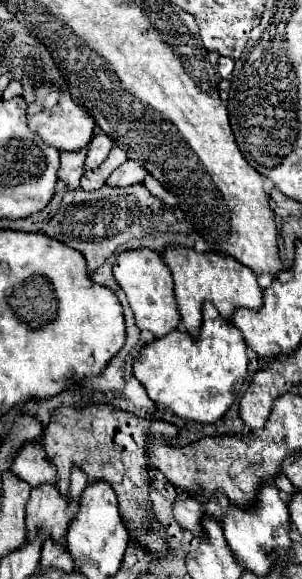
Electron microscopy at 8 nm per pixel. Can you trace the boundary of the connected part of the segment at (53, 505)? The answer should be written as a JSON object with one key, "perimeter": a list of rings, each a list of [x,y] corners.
{"perimeter":[[[72,469],[68,495],[62,495],[56,485],[34,487],[26,503],[26,529],[28,539],[36,537],[40,531],[50,539],[60,541],[66,535],[66,529],[78,509],[78,499],[88,485],[86,473]]]}

